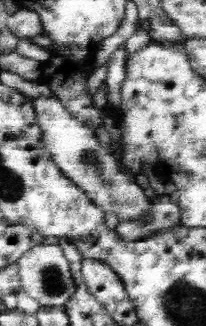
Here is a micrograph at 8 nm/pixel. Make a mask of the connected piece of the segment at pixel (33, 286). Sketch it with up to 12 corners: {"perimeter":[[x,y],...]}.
{"perimeter":[[60,244],[33,245],[17,262],[21,286],[44,307],[76,293]]}

